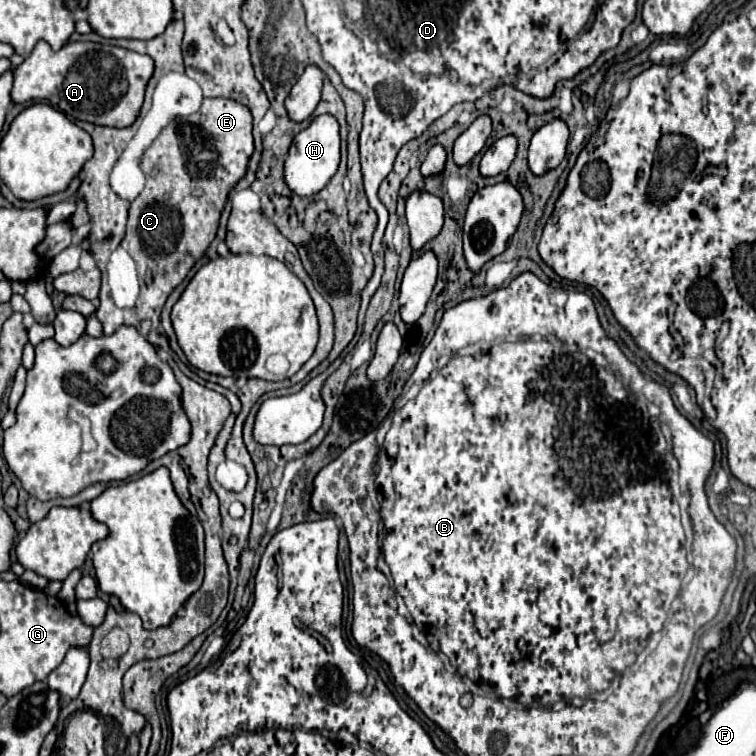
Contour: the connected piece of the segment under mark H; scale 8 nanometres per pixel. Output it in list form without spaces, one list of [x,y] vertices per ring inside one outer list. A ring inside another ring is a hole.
[[[319,115],[311,121],[307,129],[295,135],[285,161],[285,181],[289,189],[295,191],[297,195],[315,195],[335,175],[337,167],[339,167],[339,123],[331,115]]]

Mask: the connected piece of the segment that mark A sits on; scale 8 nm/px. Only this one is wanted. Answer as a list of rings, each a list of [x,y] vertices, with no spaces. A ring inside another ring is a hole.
[[[39,41],[33,53],[19,67],[13,69],[15,83],[11,99],[15,103],[45,99],[51,105],[57,105],[71,119],[81,119],[107,127],[131,127],[139,117],[145,87],[153,71],[155,63],[149,55],[141,55],[123,47],[71,41],[59,51],[53,51],[51,45]],[[79,63],[83,65],[83,69],[77,67]]]

